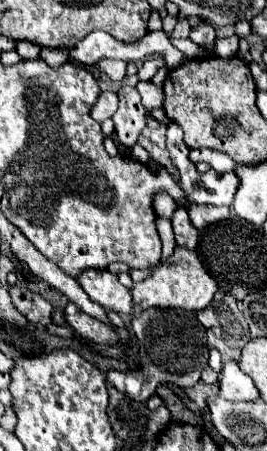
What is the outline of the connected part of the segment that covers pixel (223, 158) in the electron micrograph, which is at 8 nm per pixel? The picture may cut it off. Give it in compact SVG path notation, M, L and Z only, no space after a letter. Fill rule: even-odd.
M205 148L191 150L189 159L194 164L200 161L207 162L217 172L233 171L236 167L236 163L227 154Z

